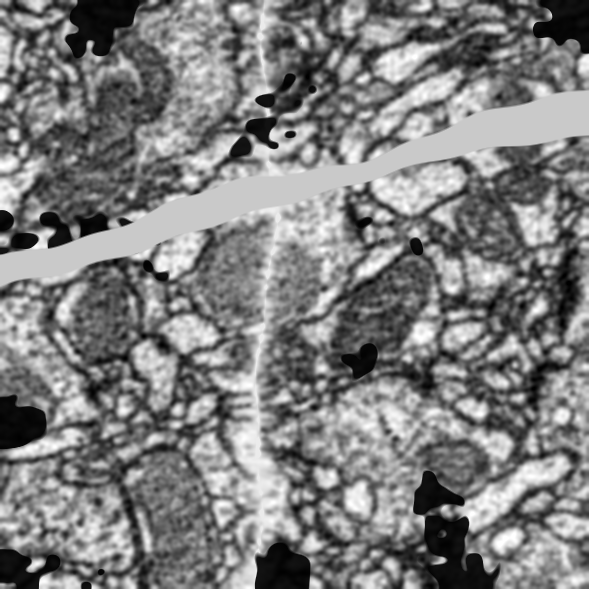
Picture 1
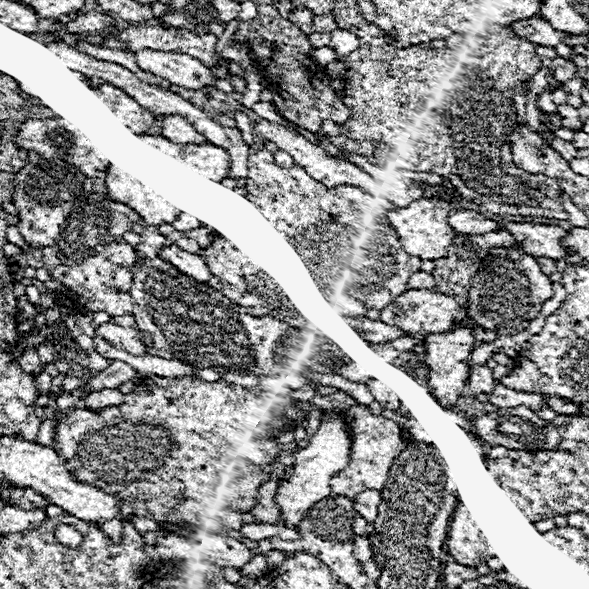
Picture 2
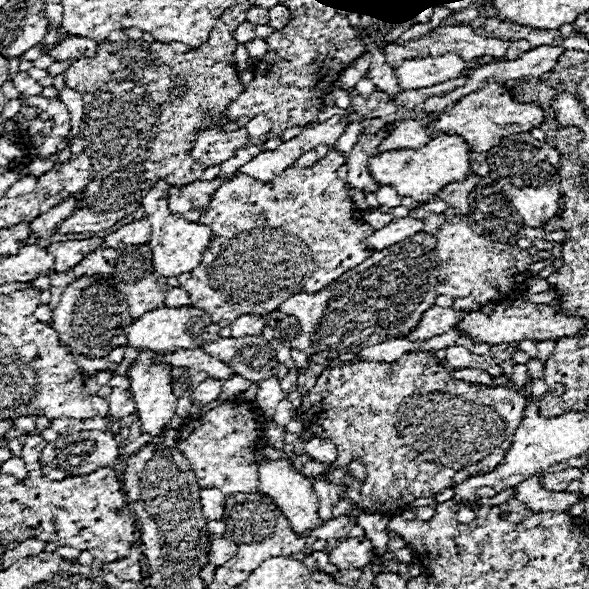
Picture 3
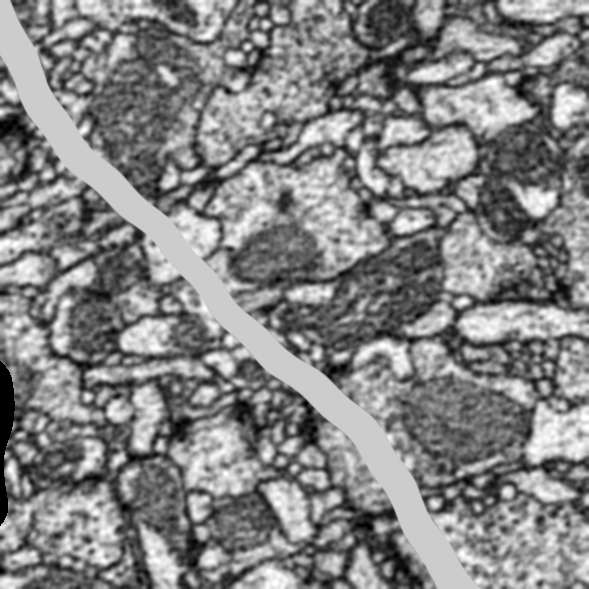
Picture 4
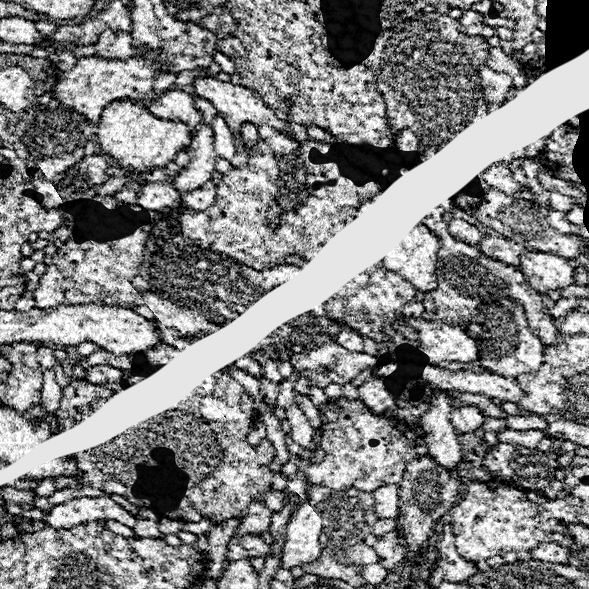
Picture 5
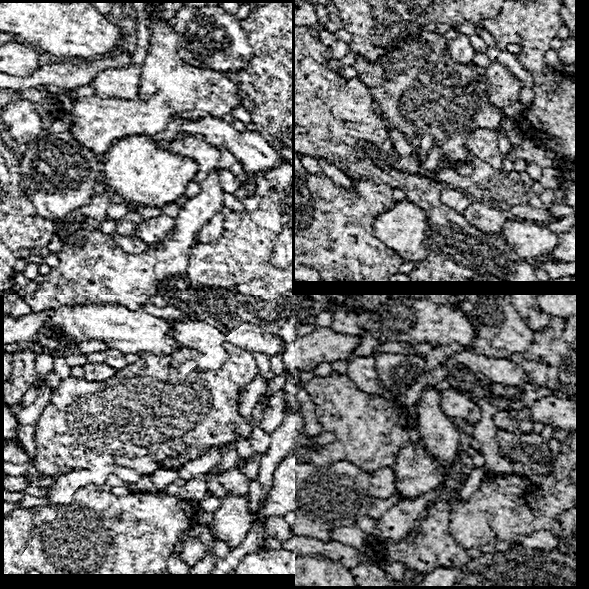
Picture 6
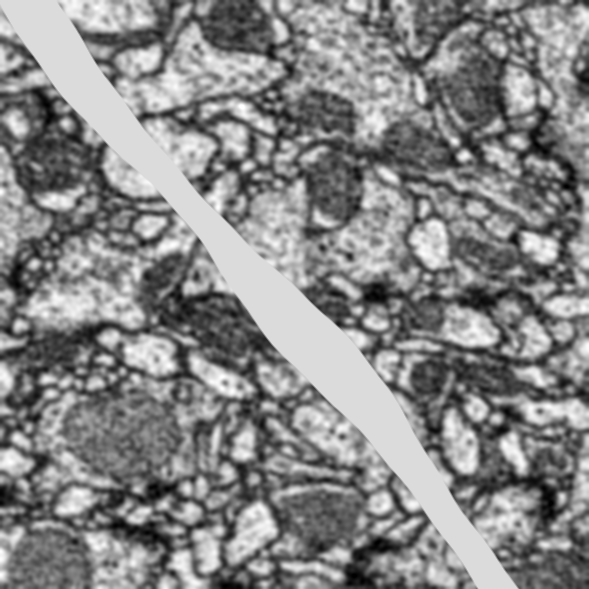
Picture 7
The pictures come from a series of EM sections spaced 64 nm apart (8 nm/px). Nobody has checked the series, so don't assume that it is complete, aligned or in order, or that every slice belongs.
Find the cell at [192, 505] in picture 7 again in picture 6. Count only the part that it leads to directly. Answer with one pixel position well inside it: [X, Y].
[232, 482]

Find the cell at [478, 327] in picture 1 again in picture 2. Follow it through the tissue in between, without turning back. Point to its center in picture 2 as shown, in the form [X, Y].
[129, 339]

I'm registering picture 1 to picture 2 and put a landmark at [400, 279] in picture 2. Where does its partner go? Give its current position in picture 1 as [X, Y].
[202, 302]

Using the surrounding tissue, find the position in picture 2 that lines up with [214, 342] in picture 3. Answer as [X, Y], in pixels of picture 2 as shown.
[383, 328]

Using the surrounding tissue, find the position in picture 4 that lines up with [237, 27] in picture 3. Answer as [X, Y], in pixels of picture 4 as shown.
[246, 20]

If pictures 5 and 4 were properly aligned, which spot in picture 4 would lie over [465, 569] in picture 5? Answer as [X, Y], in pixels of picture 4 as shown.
[113, 574]

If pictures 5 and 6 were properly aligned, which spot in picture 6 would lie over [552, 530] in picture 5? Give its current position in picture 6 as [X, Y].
[547, 517]

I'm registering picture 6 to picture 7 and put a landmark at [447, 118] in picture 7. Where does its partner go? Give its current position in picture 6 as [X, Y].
[403, 128]

